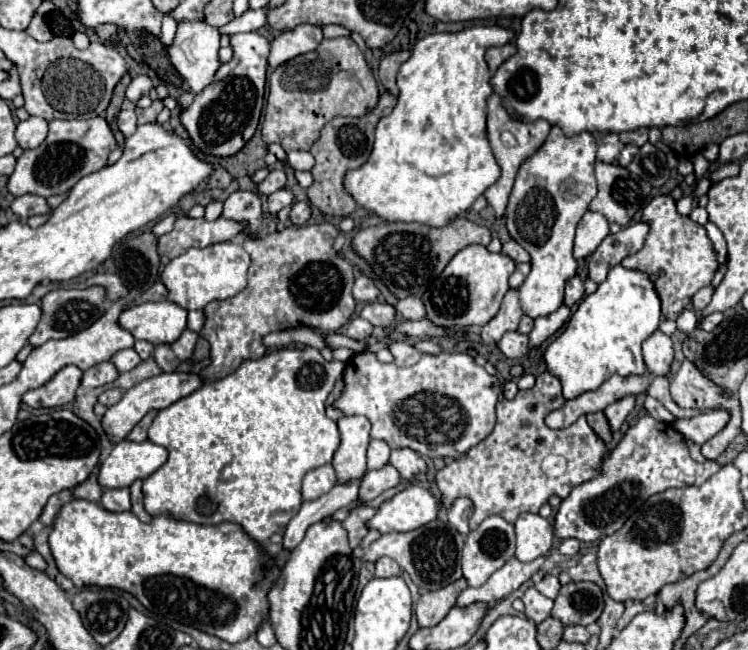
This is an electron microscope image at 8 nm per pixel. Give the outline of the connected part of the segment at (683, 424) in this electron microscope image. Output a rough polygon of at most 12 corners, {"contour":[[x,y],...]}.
{"contour":[[712,409],[674,427],[698,445],[730,421],[726,409]]}

